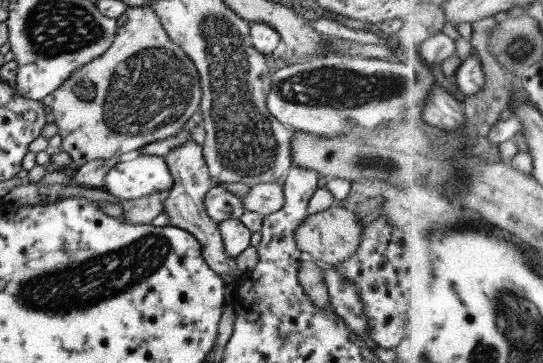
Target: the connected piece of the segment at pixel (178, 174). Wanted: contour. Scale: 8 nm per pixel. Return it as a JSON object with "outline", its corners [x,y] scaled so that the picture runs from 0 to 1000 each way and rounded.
{"outline":[[[344,386],[322,408],[315,408],[298,435],[306,449],[311,482],[317,493],[315,521],[304,534],[300,548],[300,590],[308,595],[311,620],[341,634],[352,645],[365,669],[370,708],[385,738],[405,752],[414,738],[433,738],[433,713],[422,711],[411,694],[407,650],[403,650],[401,617],[392,612],[378,587],[374,573],[374,545],[390,512],[390,493],[381,471],[381,452],[374,441],[372,408],[355,386]]]}

